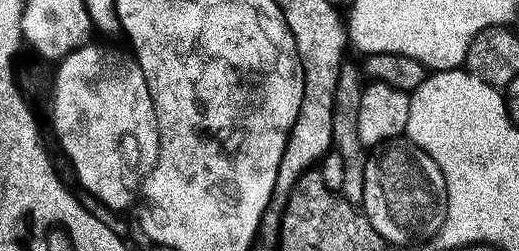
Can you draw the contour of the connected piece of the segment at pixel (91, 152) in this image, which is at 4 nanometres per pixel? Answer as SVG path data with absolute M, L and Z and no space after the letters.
M92 42L77 50L64 60L58 61L55 73L55 94L49 104L55 115L55 132L65 155L75 167L79 184L95 200L100 200L107 208L123 212L131 203L136 203L143 183L157 166L161 154L161 134L157 122L157 110L149 94L149 82L141 74L141 66L134 55L106 48Z

